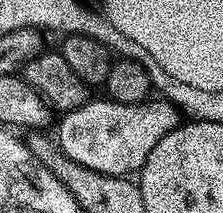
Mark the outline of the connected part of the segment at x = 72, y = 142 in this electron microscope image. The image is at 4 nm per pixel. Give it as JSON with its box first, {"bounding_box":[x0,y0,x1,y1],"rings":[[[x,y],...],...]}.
{"bounding_box":[57,98,179,177],"rings":[[[109,98],[101,99],[87,99],[84,106],[65,113],[59,119],[62,121],[58,124],[57,147],[69,160],[84,166],[89,172],[133,177],[142,171],[144,162],[148,162],[148,154],[152,154],[156,142],[178,127],[179,109],[165,98],[151,98],[139,104],[121,104]]]}

